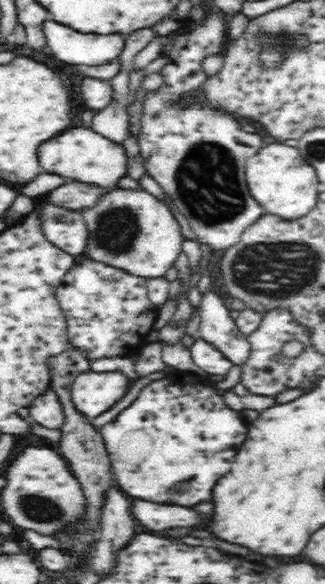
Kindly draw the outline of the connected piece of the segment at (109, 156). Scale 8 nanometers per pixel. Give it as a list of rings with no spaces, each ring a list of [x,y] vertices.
[[[72,128],[40,148],[40,164],[46,172],[58,174],[72,182],[92,184],[101,192],[119,188],[122,178],[128,175],[128,151],[123,143],[113,142],[91,128]]]

